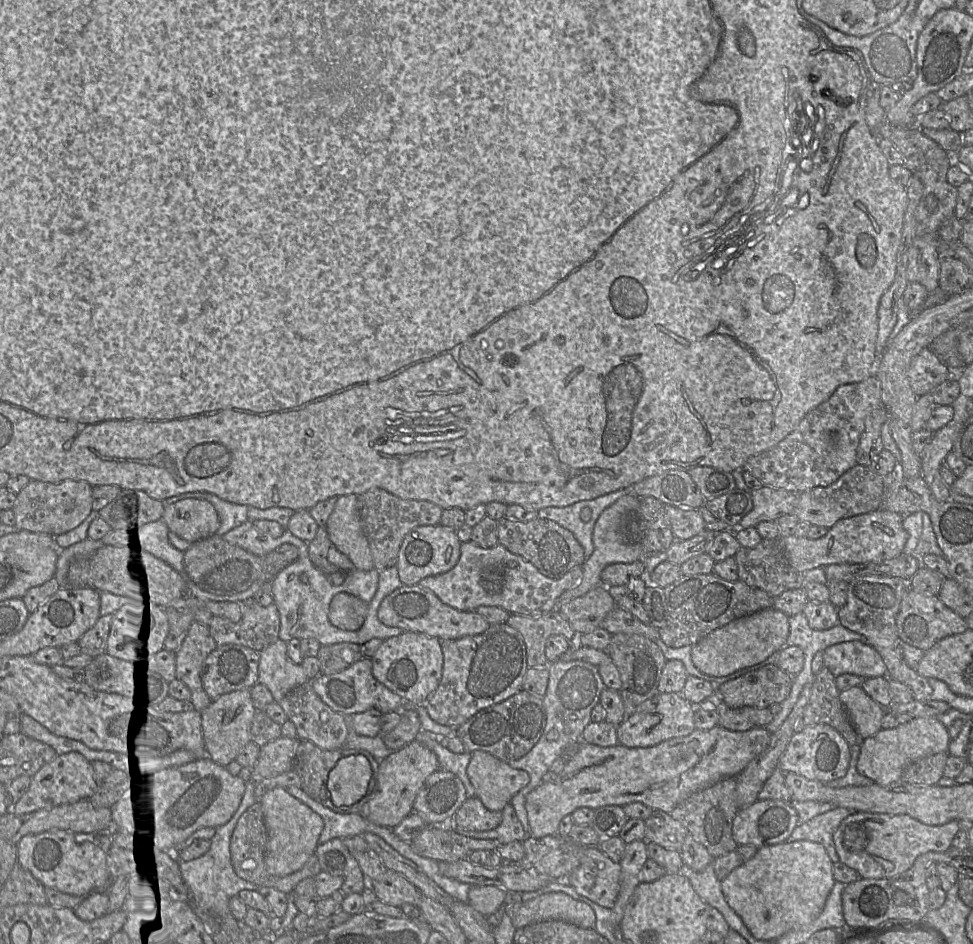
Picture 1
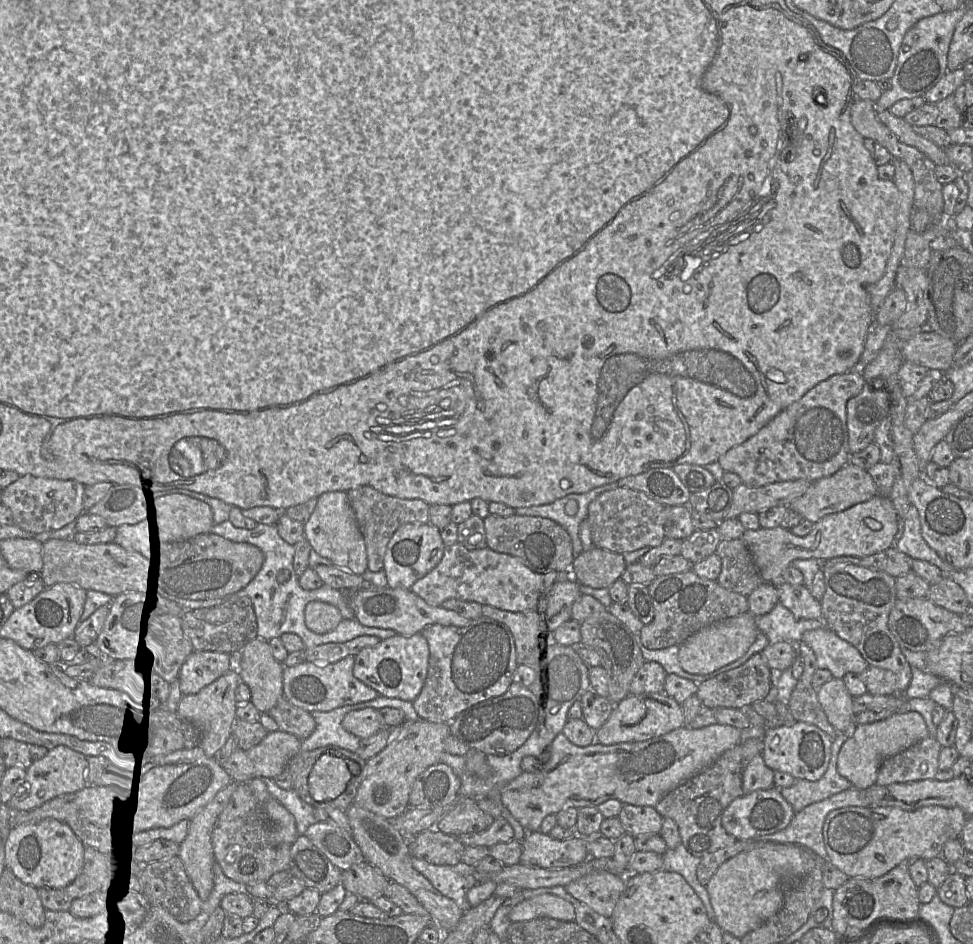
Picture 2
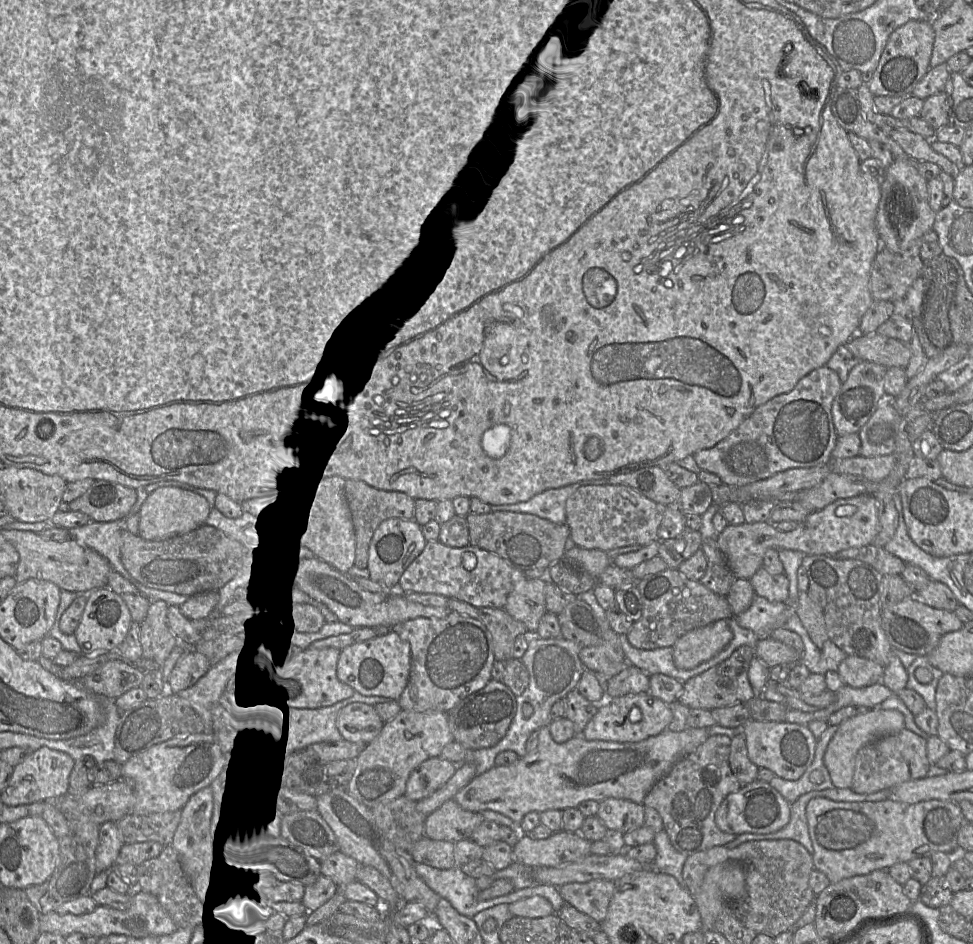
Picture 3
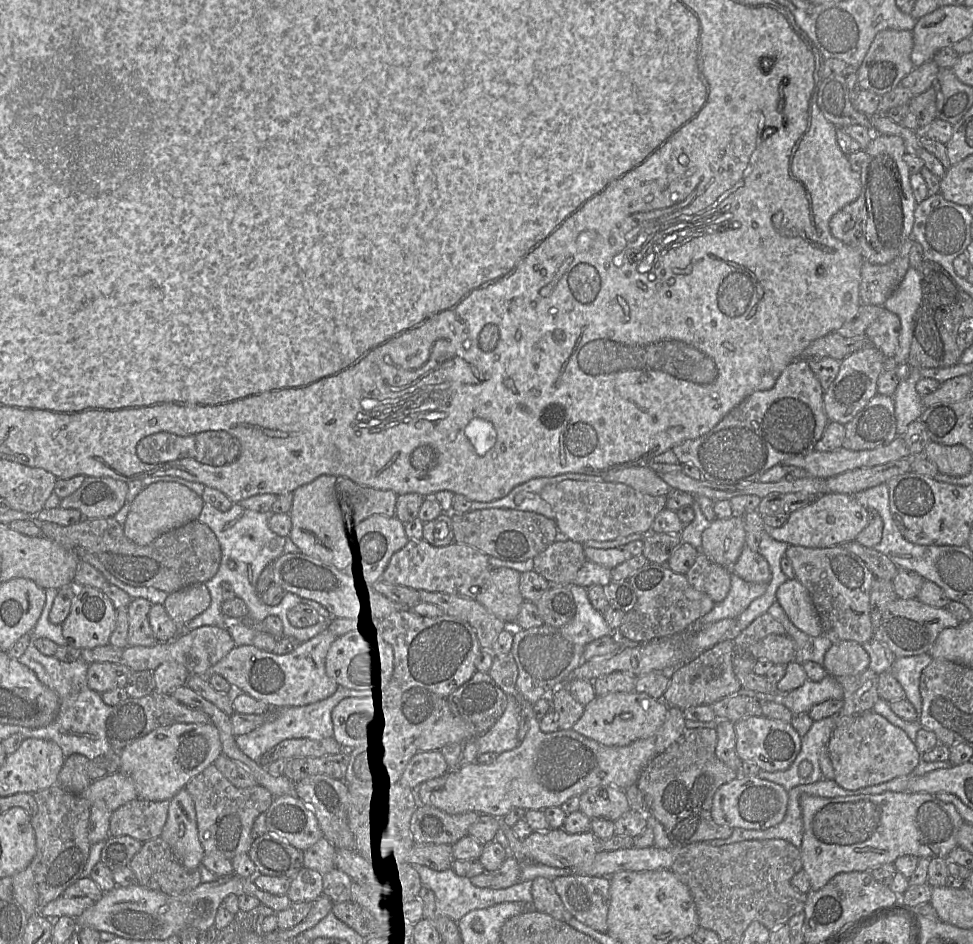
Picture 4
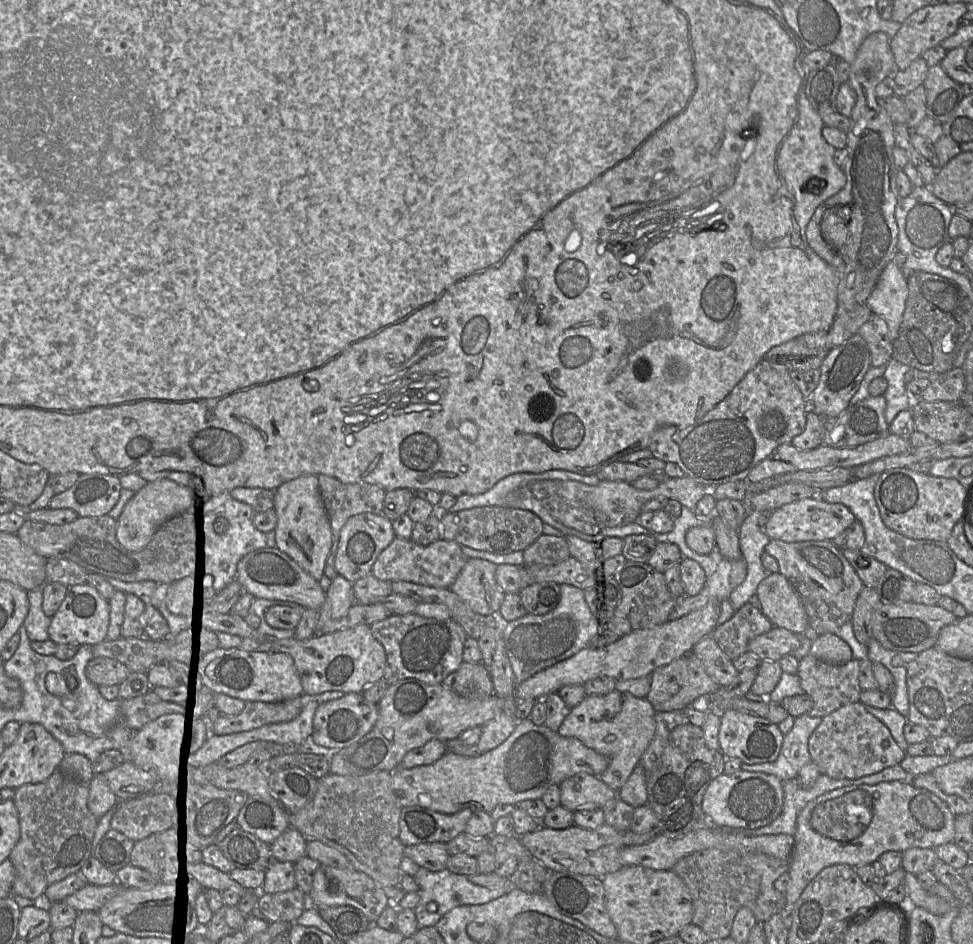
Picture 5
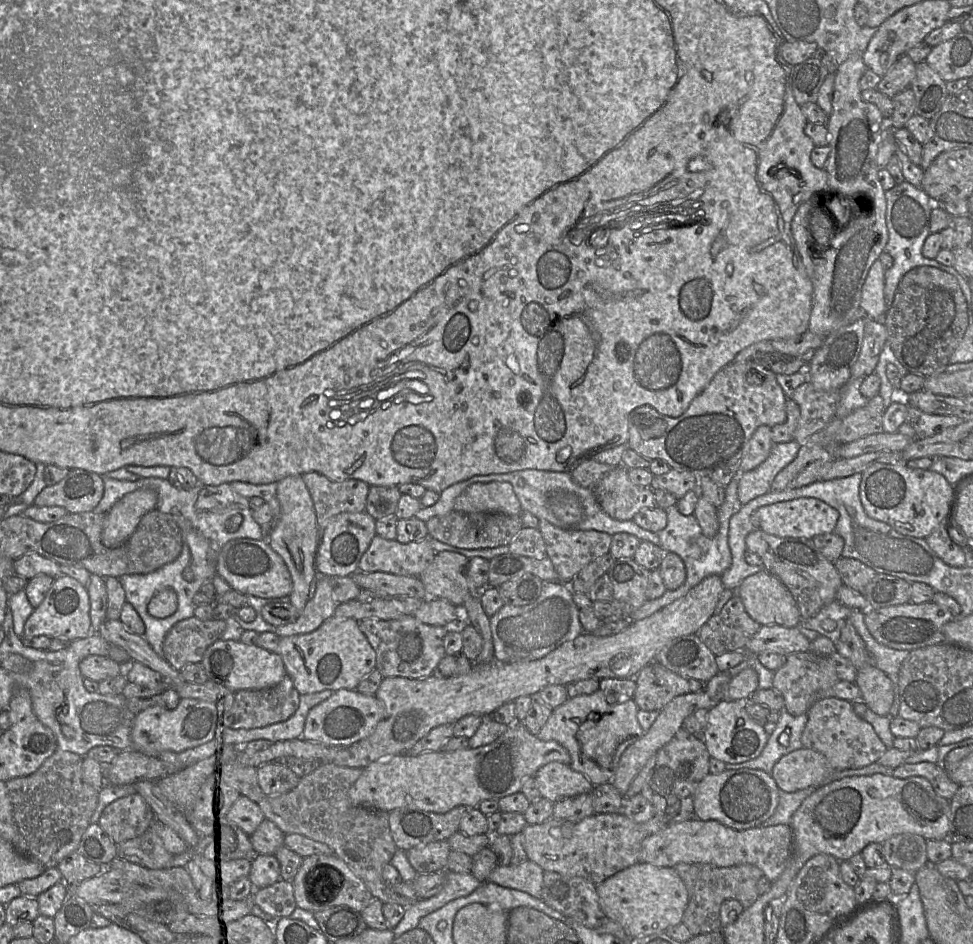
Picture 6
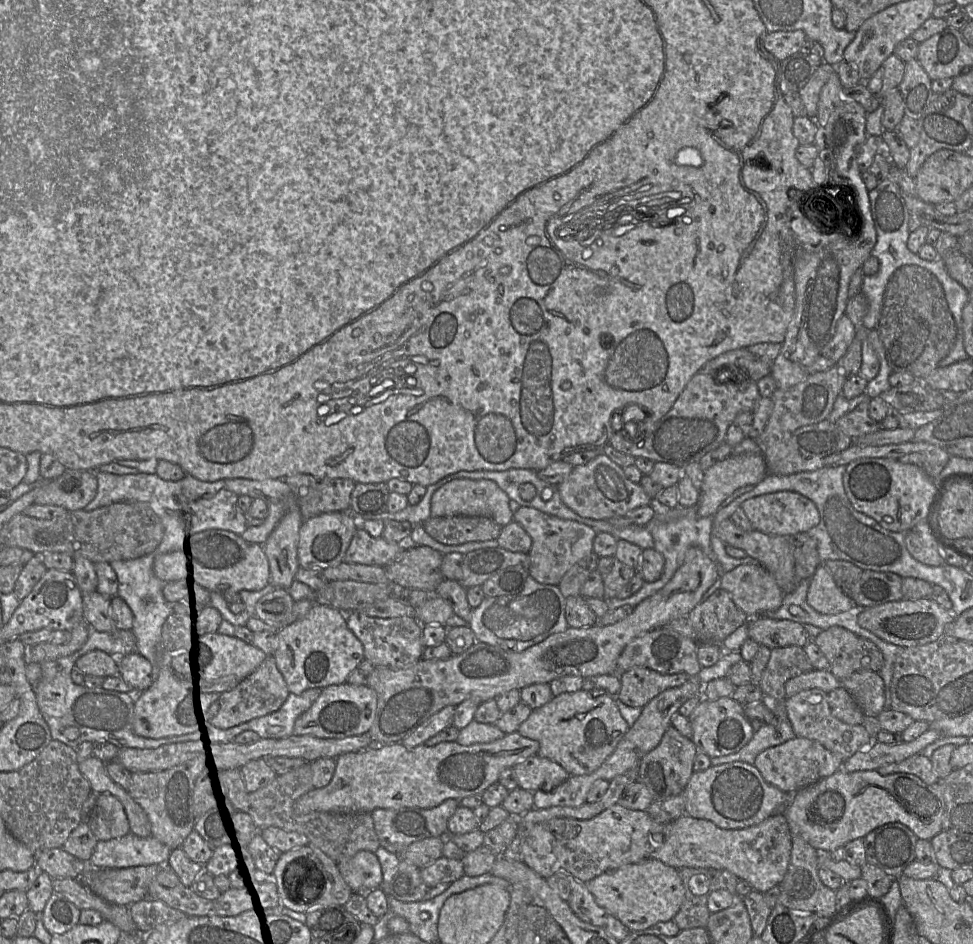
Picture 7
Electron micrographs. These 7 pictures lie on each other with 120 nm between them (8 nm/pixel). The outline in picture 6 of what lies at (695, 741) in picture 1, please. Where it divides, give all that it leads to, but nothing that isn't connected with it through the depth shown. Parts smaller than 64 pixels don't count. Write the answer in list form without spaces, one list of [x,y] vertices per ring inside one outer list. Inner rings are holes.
[[[515,722],[492,743],[478,748],[383,757],[362,769],[348,796],[355,805],[385,812],[410,808],[442,814],[457,806],[477,808],[484,800],[521,792],[524,781],[550,762],[569,765],[570,754],[556,741],[542,741]]]

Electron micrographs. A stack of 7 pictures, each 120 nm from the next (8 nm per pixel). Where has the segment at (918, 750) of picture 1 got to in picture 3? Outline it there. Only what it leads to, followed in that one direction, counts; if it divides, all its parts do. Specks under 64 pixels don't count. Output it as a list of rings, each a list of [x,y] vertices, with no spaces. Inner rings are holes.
[[[870,709],[865,714],[851,717],[841,722],[829,742],[825,754],[824,764],[828,769],[833,785],[838,788],[851,788],[854,775],[855,756],[857,752],[869,742],[905,728],[904,715],[897,710]]]

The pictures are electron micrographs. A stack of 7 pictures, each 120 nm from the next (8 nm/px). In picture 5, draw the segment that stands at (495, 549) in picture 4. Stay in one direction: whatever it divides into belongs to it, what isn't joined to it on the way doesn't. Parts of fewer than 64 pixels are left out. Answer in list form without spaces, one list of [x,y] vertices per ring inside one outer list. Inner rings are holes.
[[[481,506],[440,513],[440,539],[495,554],[523,552],[543,534],[543,528],[541,518],[531,511],[518,508]]]

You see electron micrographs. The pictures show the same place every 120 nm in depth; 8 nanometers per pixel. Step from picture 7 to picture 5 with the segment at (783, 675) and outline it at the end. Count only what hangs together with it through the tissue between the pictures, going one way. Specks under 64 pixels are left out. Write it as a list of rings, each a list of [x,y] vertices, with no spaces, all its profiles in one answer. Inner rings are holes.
[[[809,654],[799,660],[796,675],[804,693],[813,701],[813,708],[809,713],[812,717],[823,718],[844,705],[860,702],[862,689],[859,685],[859,666],[856,661],[830,664]]]

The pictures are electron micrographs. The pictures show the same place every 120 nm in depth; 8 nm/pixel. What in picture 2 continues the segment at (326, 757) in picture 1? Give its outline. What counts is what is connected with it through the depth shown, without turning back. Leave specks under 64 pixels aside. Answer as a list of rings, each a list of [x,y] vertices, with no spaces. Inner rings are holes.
[[[326,746],[314,750],[299,750],[288,762],[284,771],[277,776],[275,783],[285,790],[293,790],[306,803],[320,808],[320,803],[332,803],[334,800],[328,802],[317,802],[310,794],[308,788],[309,773],[319,757],[322,755],[330,755],[335,757],[355,757],[353,752],[347,749]]]

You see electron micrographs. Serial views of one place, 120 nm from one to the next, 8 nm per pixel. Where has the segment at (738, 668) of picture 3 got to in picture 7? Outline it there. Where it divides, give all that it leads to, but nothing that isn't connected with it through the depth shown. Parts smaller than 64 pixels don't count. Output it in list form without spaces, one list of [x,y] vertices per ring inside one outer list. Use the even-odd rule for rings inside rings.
[[[633,667],[617,674],[621,689],[616,698],[633,708],[643,708],[660,693],[682,686],[690,678],[684,673],[661,674],[645,667]]]

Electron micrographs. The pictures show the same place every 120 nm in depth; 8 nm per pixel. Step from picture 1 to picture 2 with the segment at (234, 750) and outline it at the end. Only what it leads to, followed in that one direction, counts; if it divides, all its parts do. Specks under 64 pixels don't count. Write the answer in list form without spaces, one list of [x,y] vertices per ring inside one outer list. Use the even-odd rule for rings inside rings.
[[[235,666],[198,693],[184,695],[176,707],[180,717],[191,721],[199,728],[201,737],[198,746],[208,757],[218,759],[218,753],[233,733],[238,707],[236,688],[240,682],[241,677]]]

